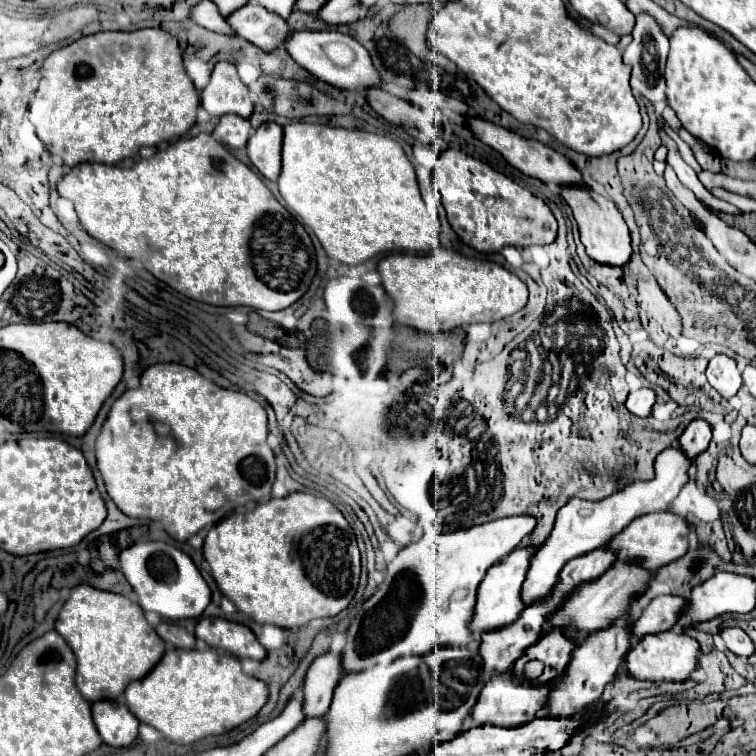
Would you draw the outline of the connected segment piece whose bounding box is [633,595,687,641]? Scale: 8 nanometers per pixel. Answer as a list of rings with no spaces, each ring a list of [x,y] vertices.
[[[661,595],[655,597],[641,613],[641,617],[633,623],[633,635],[635,641],[649,633],[661,633],[669,631],[677,625],[677,619],[681,617],[681,611],[685,611],[687,599],[677,595]]]

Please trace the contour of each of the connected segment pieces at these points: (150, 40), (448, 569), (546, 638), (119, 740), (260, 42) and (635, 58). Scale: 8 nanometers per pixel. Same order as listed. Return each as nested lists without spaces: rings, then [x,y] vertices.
[[[139,29],[131,33],[95,33],[53,51],[41,65],[41,83],[29,105],[29,119],[47,151],[67,167],[77,163],[119,163],[141,147],[185,135],[195,123],[199,95],[183,69],[177,39],[163,29]]]
[[[515,515],[505,519],[495,519],[493,523],[473,525],[469,529],[443,533],[435,539],[421,537],[415,543],[403,547],[387,565],[385,581],[381,587],[363,603],[361,619],[349,627],[349,639],[343,649],[343,669],[349,671],[365,671],[379,663],[391,663],[403,655],[427,655],[439,645],[467,645],[471,637],[469,619],[475,609],[477,587],[483,581],[489,567],[499,563],[505,555],[509,555],[517,545],[521,545],[523,537],[527,537],[535,529],[537,521],[531,515]]]
[[[551,629],[549,633],[545,633],[539,643],[531,645],[521,659],[517,659],[517,663],[513,663],[513,673],[521,675],[523,665],[531,659],[539,659],[543,661],[543,673],[535,679],[535,685],[541,683],[549,683],[553,679],[557,679],[559,675],[563,675],[567,663],[571,661],[571,653],[577,647],[577,643],[563,631],[563,629]]]
[[[123,701],[93,703],[93,721],[105,745],[129,747],[137,739],[139,721]]]
[[[247,3],[229,15],[227,21],[239,37],[251,41],[263,51],[275,51],[285,43],[285,37],[291,35],[291,27],[283,17],[265,11],[265,7],[257,3]]]
[[[637,15],[637,23],[635,23],[635,29],[633,29],[631,35],[633,35],[633,41],[623,51],[623,61],[631,67],[631,87],[635,91],[639,91],[641,95],[645,95],[659,113],[667,103],[663,69],[665,69],[665,59],[667,59],[667,53],[669,53],[669,39],[663,35],[657,21],[649,15]]]

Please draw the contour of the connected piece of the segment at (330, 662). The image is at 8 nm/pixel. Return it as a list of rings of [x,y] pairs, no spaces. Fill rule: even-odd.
[[[327,651],[313,661],[303,685],[303,707],[307,717],[321,717],[325,715],[325,711],[329,711],[333,687],[337,687],[341,675],[343,671],[339,653]]]

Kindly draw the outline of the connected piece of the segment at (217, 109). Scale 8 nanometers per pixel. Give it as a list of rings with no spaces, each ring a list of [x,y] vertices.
[[[219,61],[215,65],[211,73],[211,81],[201,93],[201,107],[215,117],[235,113],[247,119],[253,113],[249,91],[241,83],[233,63]]]

